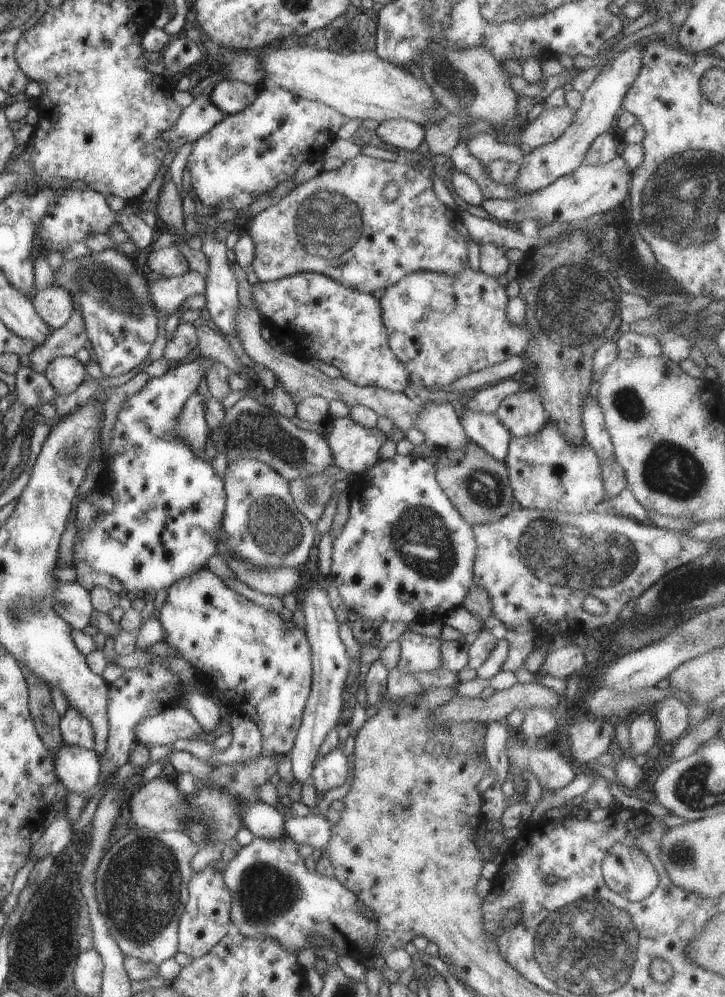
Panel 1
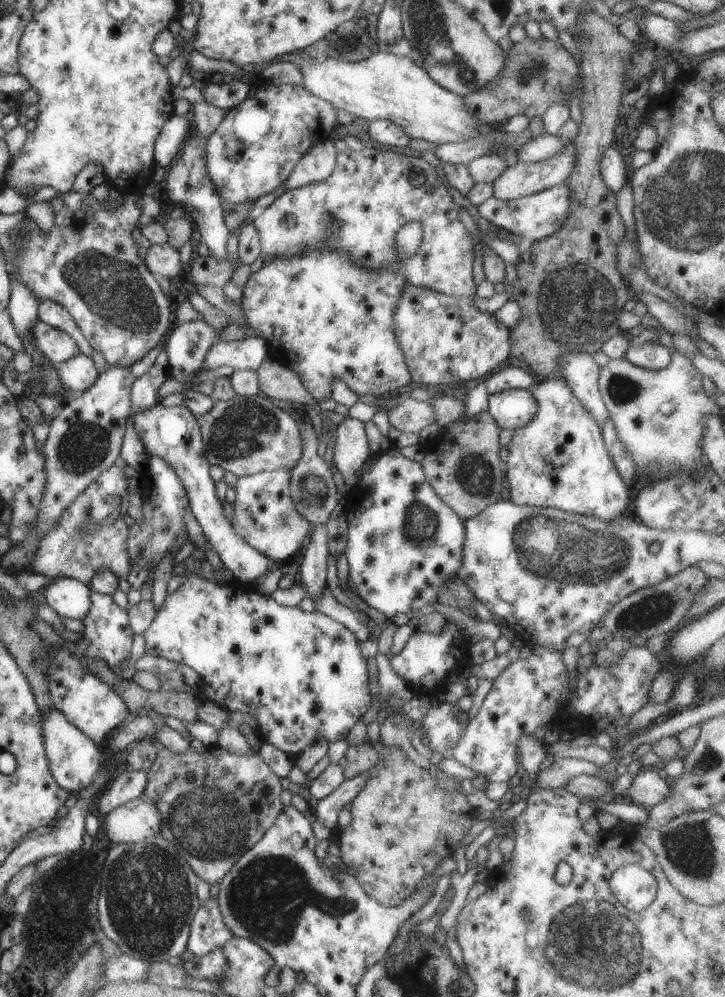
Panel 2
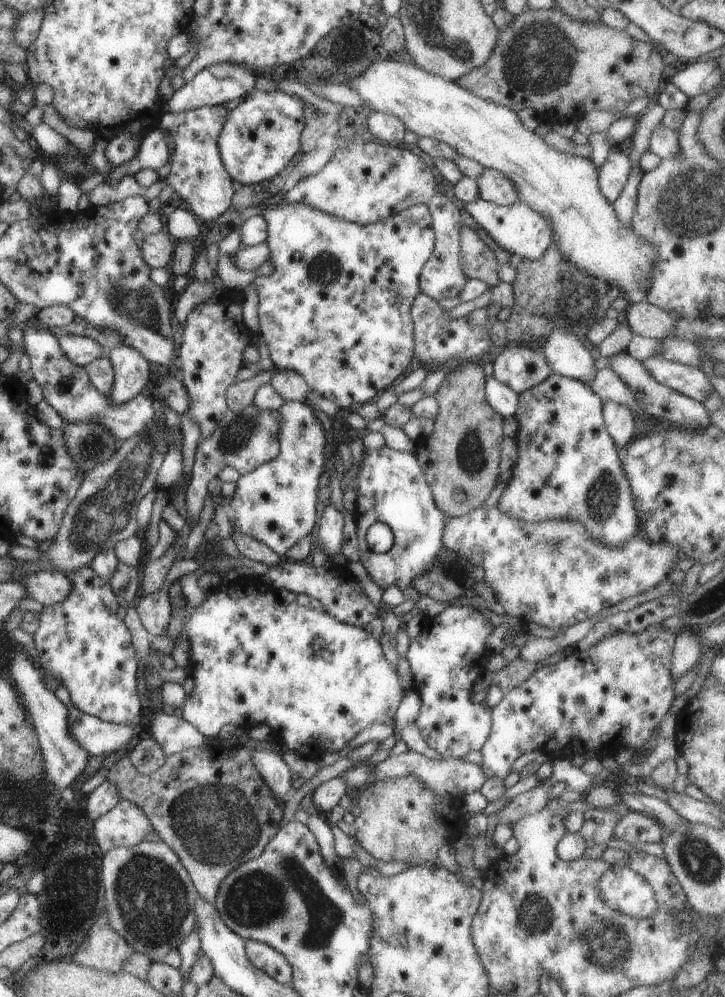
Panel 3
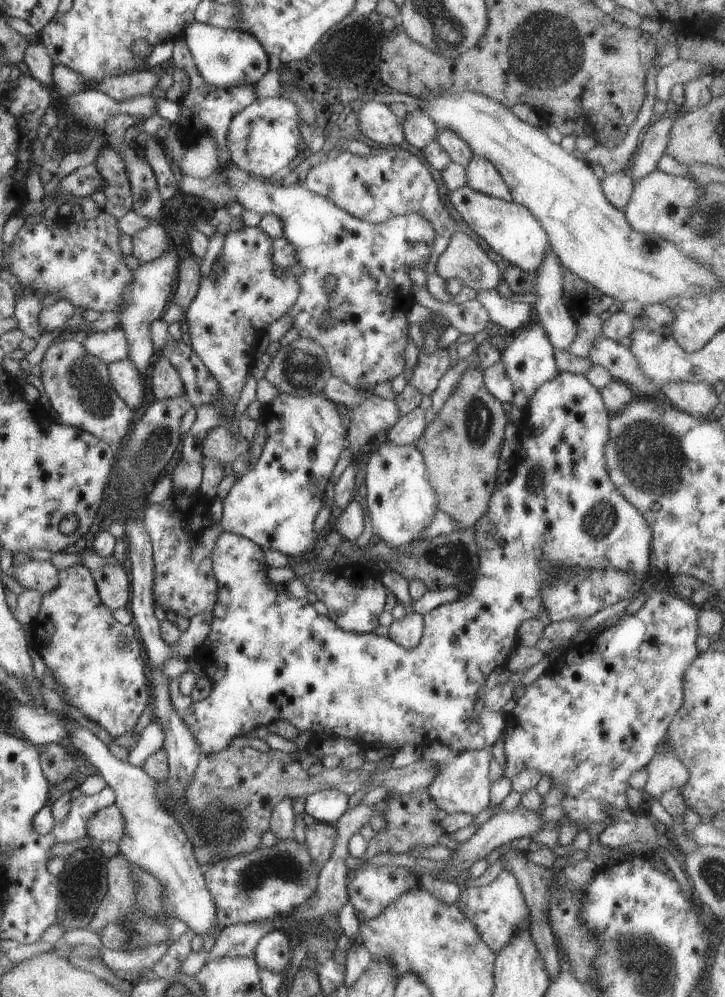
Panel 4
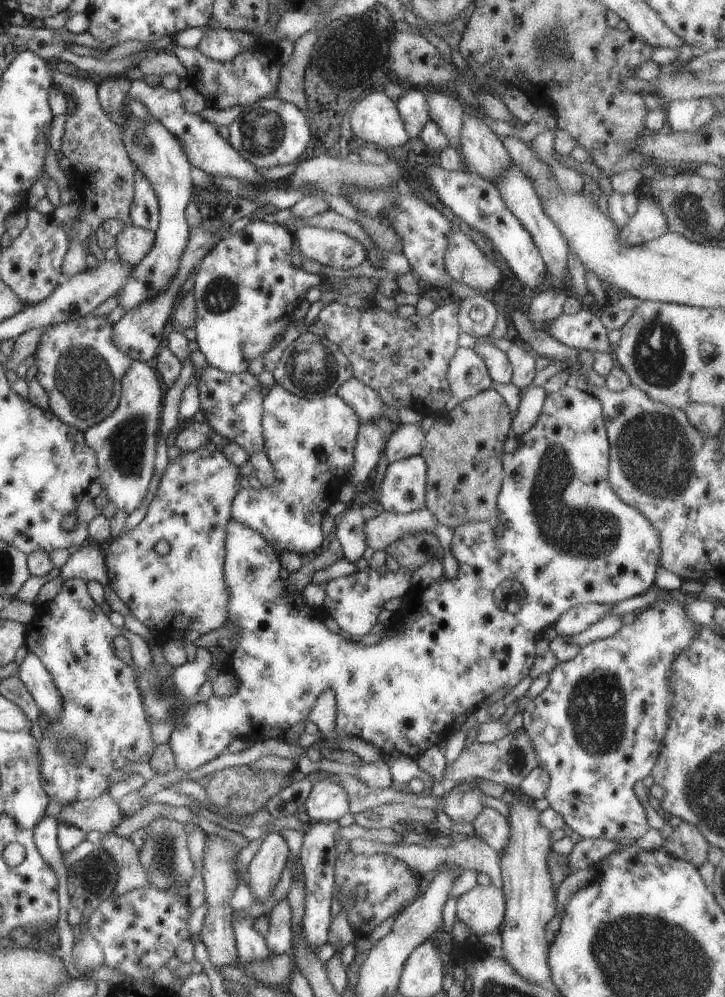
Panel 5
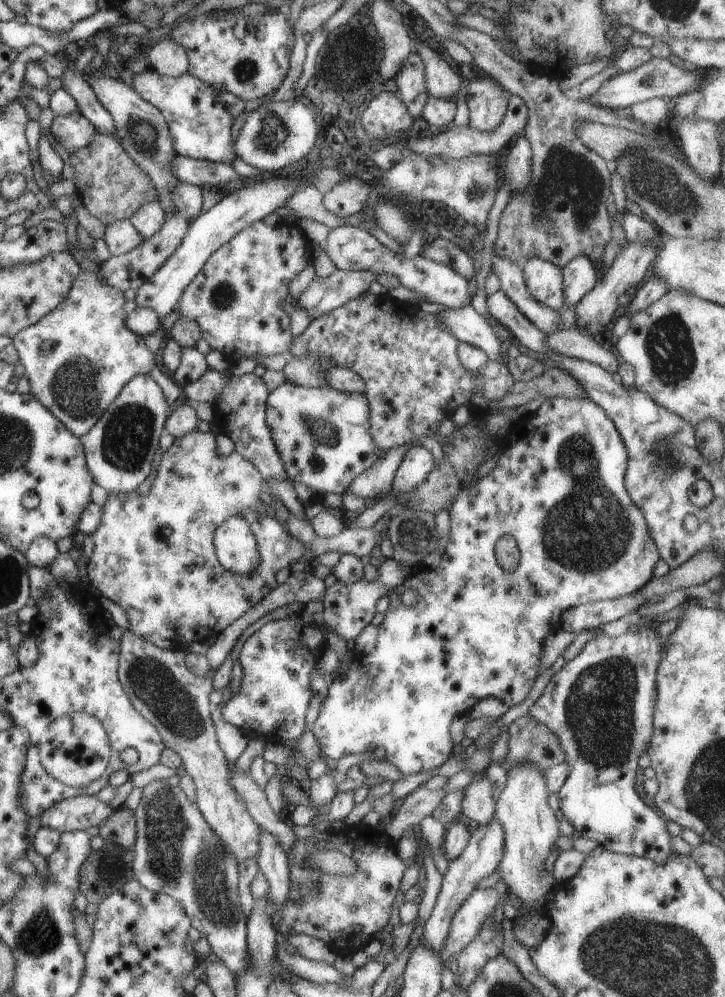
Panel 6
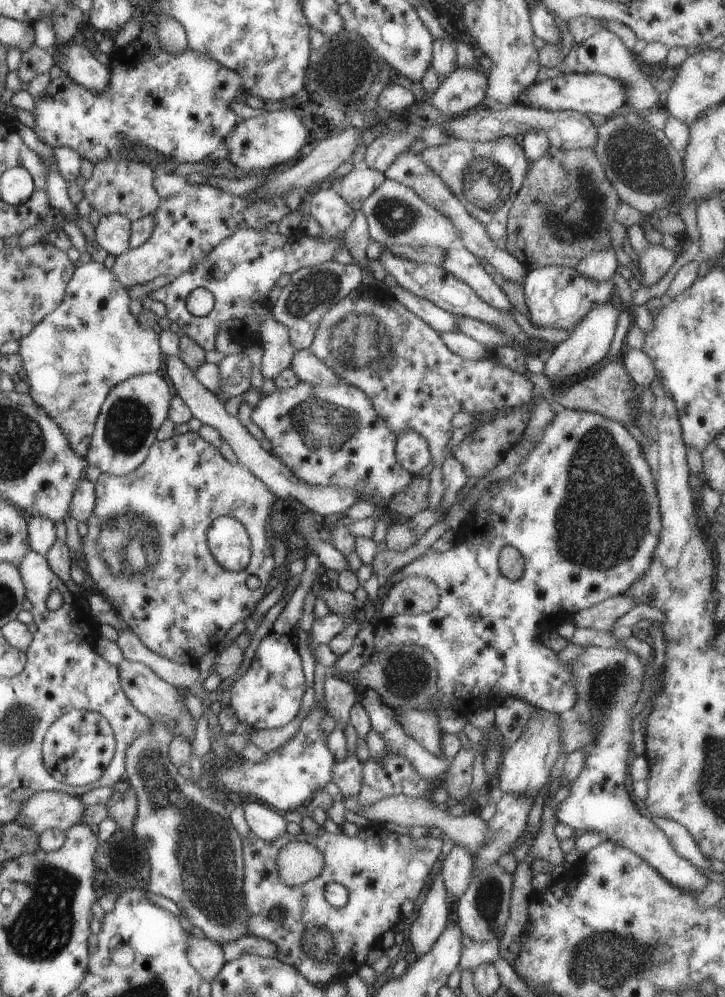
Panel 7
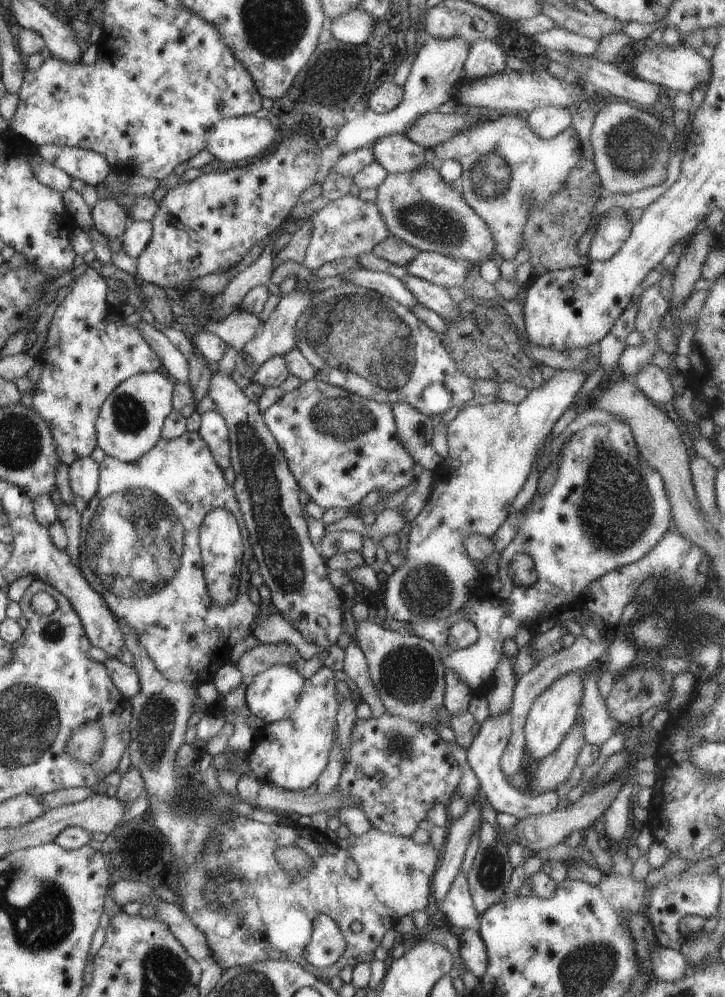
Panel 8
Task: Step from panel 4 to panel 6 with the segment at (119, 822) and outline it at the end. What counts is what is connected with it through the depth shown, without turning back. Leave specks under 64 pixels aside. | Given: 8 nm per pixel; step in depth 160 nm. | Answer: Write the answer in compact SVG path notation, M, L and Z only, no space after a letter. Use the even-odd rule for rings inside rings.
M75 795L57 802L39 814L40 826L58 833L84 831L89 826L99 826L113 811L93 795Z

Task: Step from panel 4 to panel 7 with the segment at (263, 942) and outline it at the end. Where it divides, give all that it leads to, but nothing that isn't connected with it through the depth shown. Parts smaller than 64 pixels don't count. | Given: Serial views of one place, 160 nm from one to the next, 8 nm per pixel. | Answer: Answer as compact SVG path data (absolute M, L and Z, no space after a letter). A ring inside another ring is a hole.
M254 799L254 802L247 802L242 809L248 830L254 832L263 842L285 833L286 822L283 817L268 805Z

